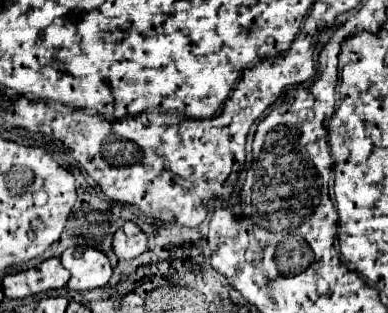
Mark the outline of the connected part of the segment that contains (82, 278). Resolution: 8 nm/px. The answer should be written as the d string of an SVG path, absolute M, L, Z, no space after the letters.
M79 246L67 248L61 256L61 264L71 272L67 288L71 292L85 292L101 288L111 278L111 264L101 250Z

